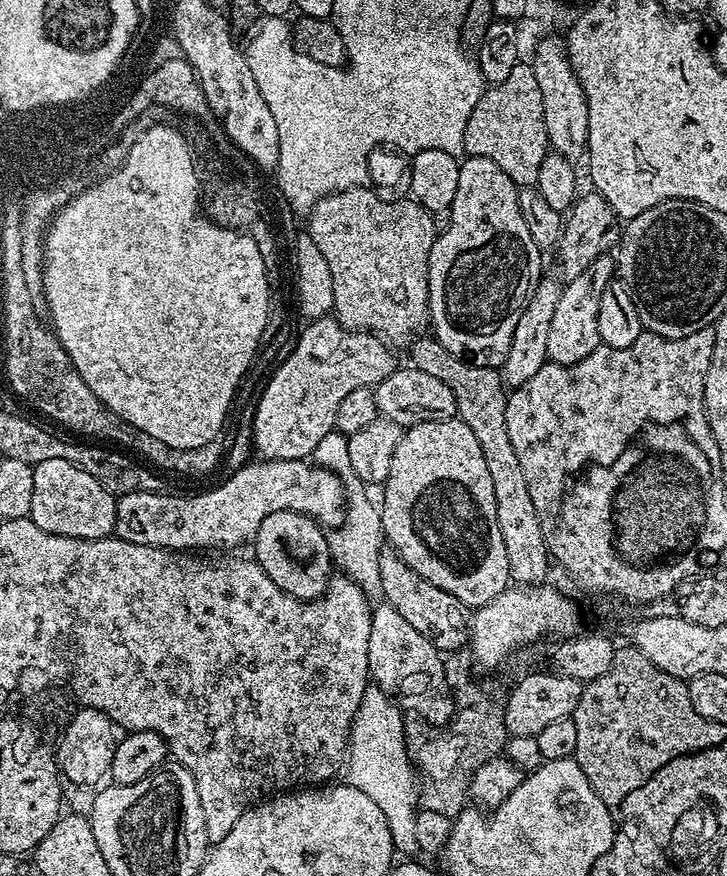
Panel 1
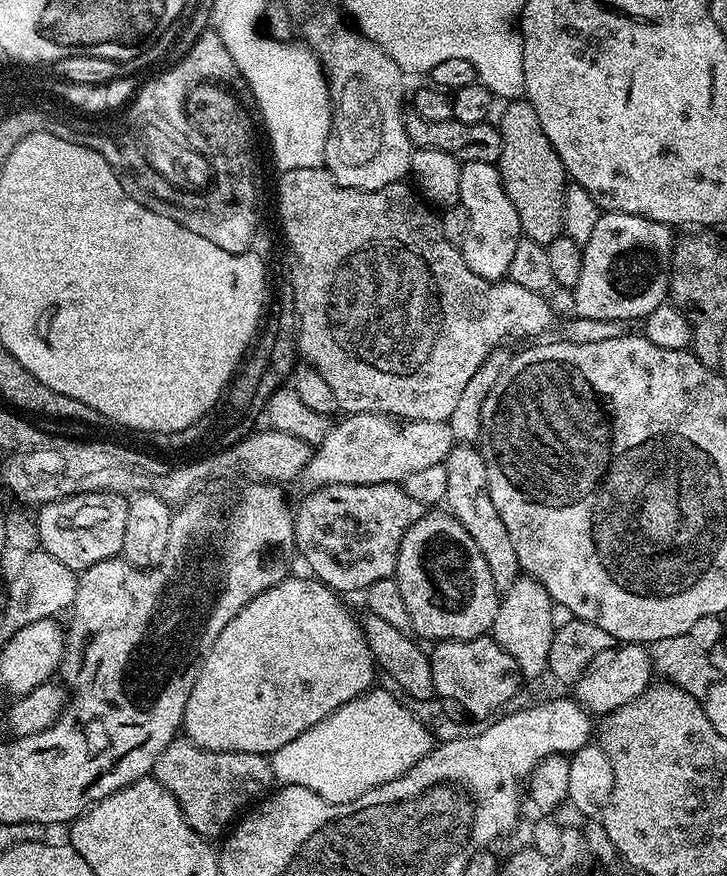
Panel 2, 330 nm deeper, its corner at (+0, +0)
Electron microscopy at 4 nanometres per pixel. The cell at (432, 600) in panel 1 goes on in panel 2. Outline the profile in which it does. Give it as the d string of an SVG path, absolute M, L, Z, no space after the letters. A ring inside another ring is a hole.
M491 635L479 636L473 640L442 640L431 649L432 673L435 695L444 700L453 700L472 716L488 716L499 713L503 704L516 696L522 685L520 668L516 660L498 646ZM497 711L497 712L496 712ZM491 712L496 712L492 713Z

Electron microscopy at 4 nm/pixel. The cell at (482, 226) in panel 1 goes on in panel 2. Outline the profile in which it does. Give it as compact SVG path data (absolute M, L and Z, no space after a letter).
M466 162L460 165L459 203L464 205L466 214L470 214L470 230L466 230L466 238L462 245L464 261L474 274L487 280L503 280L510 270L510 262L514 259L514 249L522 239L518 210L514 210L514 202L506 198L506 190L502 186L502 178L497 165L490 162Z

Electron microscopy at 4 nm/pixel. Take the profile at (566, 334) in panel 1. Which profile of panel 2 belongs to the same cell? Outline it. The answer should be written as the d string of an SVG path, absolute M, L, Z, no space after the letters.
M604 212L598 218L590 242L582 245L582 275L578 278L570 296L576 303L575 315L586 319L623 320L625 322L643 321L660 304L670 296L670 273L672 270L672 250L674 247L673 229L662 222L642 218L634 214L621 212Z

